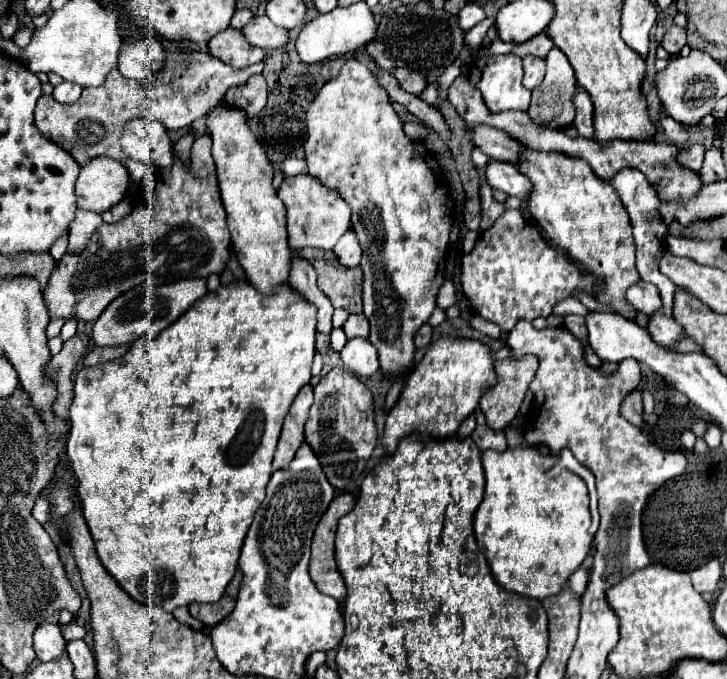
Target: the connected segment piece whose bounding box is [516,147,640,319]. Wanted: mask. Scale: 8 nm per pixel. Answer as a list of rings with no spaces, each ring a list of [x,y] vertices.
[[[526,147],[522,165],[516,165],[532,183],[530,201],[526,203],[530,215],[542,229],[544,237],[562,247],[580,267],[594,277],[604,279],[604,289],[596,297],[598,303],[614,305],[624,317],[634,317],[634,307],[624,299],[630,285],[638,283],[638,271],[634,265],[634,237],[630,217],[610,183],[602,181],[586,161],[564,155],[560,151],[536,151]]]

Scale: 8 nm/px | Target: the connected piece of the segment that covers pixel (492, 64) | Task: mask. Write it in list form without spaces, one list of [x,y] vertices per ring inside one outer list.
[[[494,55],[494,57],[478,57],[470,67],[470,81],[480,89],[488,109],[492,113],[516,109],[526,111],[530,105],[530,91],[522,87],[522,59],[516,55]]]

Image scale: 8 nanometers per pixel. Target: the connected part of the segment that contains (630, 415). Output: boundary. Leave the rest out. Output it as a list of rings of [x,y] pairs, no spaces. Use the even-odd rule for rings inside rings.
[[[634,389],[634,393],[628,393],[622,399],[622,409],[620,409],[622,417],[626,421],[630,421],[632,425],[640,427],[642,425],[642,393],[638,389]]]

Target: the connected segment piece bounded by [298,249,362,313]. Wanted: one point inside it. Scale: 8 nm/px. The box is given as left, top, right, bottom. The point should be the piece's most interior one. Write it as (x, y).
(344, 286)

